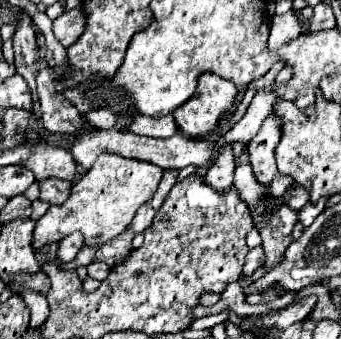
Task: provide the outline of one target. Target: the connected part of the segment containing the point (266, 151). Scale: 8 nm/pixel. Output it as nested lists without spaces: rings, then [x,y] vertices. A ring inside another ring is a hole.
[[[270,114],[258,136],[248,144],[248,152],[250,152],[250,162],[256,174],[256,180],[264,186],[268,186],[274,178],[274,174],[278,172],[276,162],[274,162],[274,148],[278,146],[280,140],[280,128],[278,128],[278,120],[274,120],[274,114]]]

